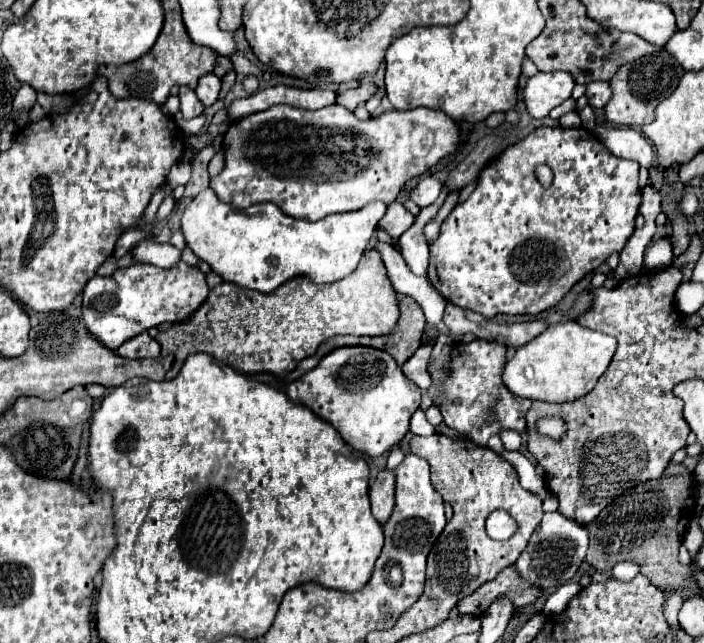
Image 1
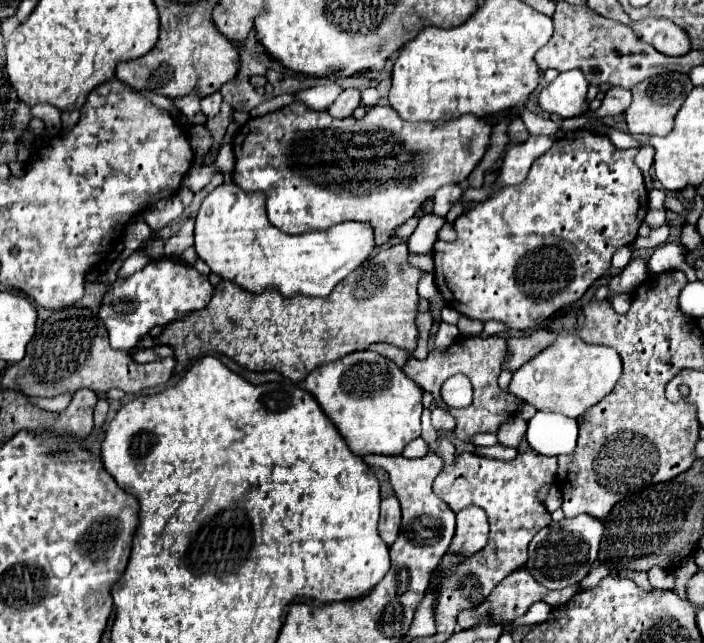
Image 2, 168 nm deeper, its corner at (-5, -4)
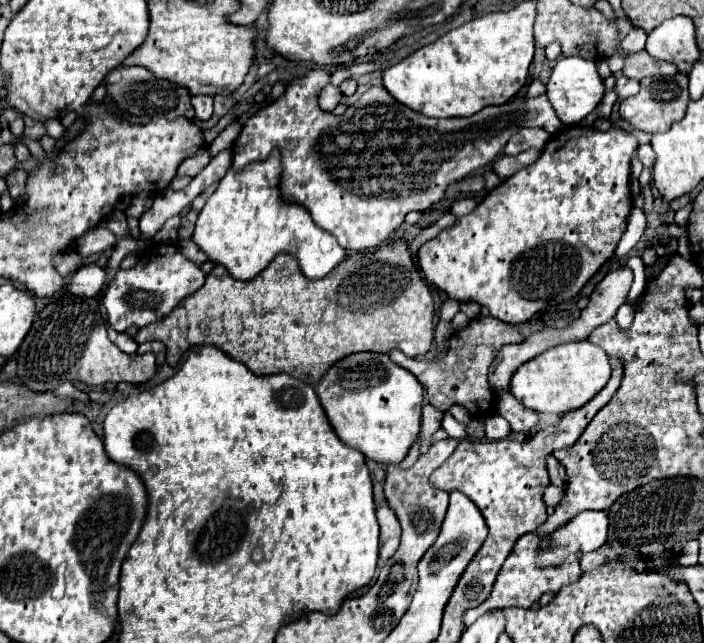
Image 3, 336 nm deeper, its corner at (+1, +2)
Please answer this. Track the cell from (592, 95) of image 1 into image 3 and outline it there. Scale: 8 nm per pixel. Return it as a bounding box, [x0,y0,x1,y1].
[616,78,640,100]

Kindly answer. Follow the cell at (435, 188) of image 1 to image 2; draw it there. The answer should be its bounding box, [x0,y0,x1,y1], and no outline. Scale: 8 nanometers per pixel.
[434,184,464,218]

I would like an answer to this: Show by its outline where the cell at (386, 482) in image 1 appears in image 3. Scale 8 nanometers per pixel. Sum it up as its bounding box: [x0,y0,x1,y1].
[376,504,400,566]

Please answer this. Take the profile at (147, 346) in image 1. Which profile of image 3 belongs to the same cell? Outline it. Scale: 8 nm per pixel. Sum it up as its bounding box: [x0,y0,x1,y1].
[138,342,166,362]

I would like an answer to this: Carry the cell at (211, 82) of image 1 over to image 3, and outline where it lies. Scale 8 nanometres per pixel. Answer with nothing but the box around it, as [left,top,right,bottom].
[192,96,212,120]

